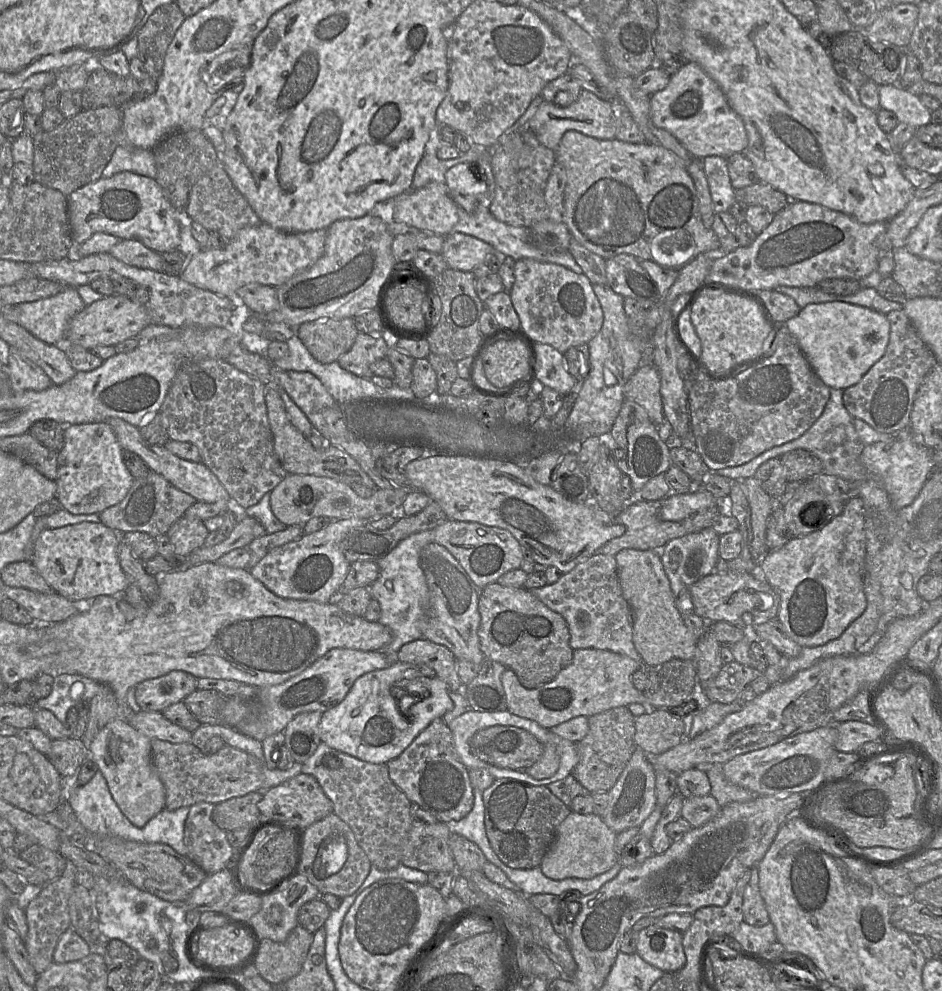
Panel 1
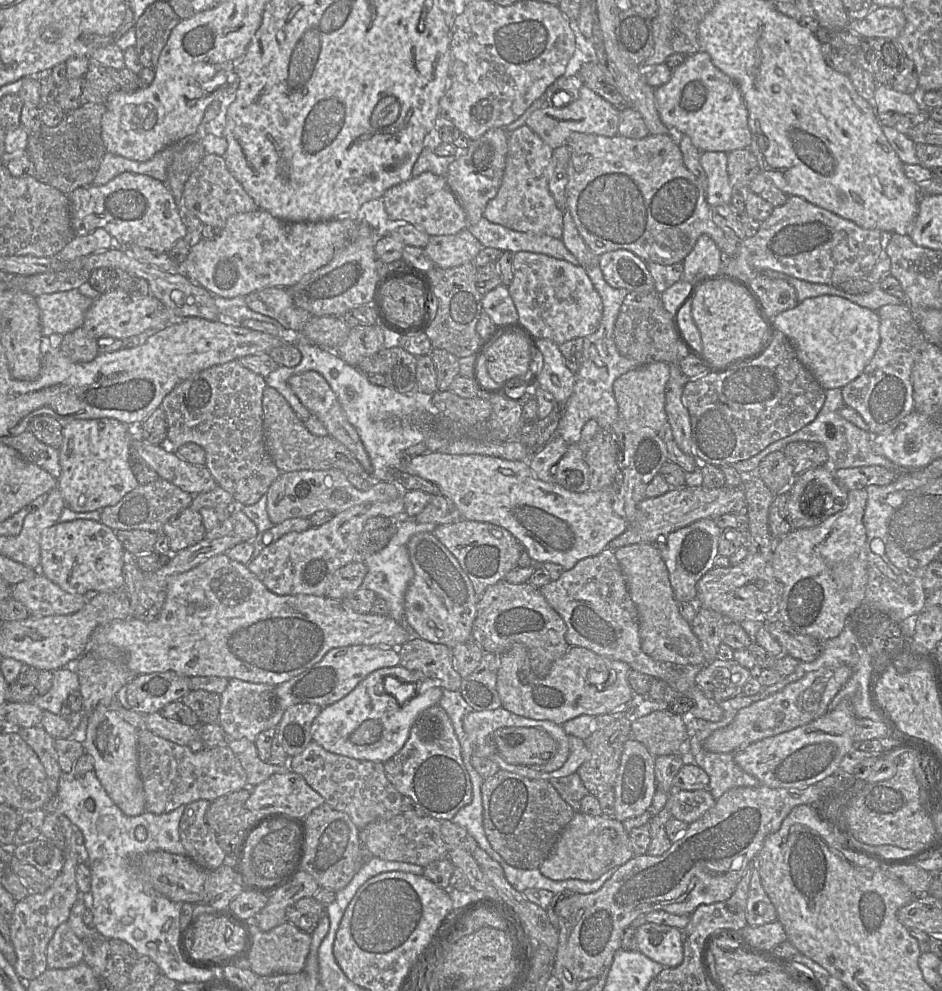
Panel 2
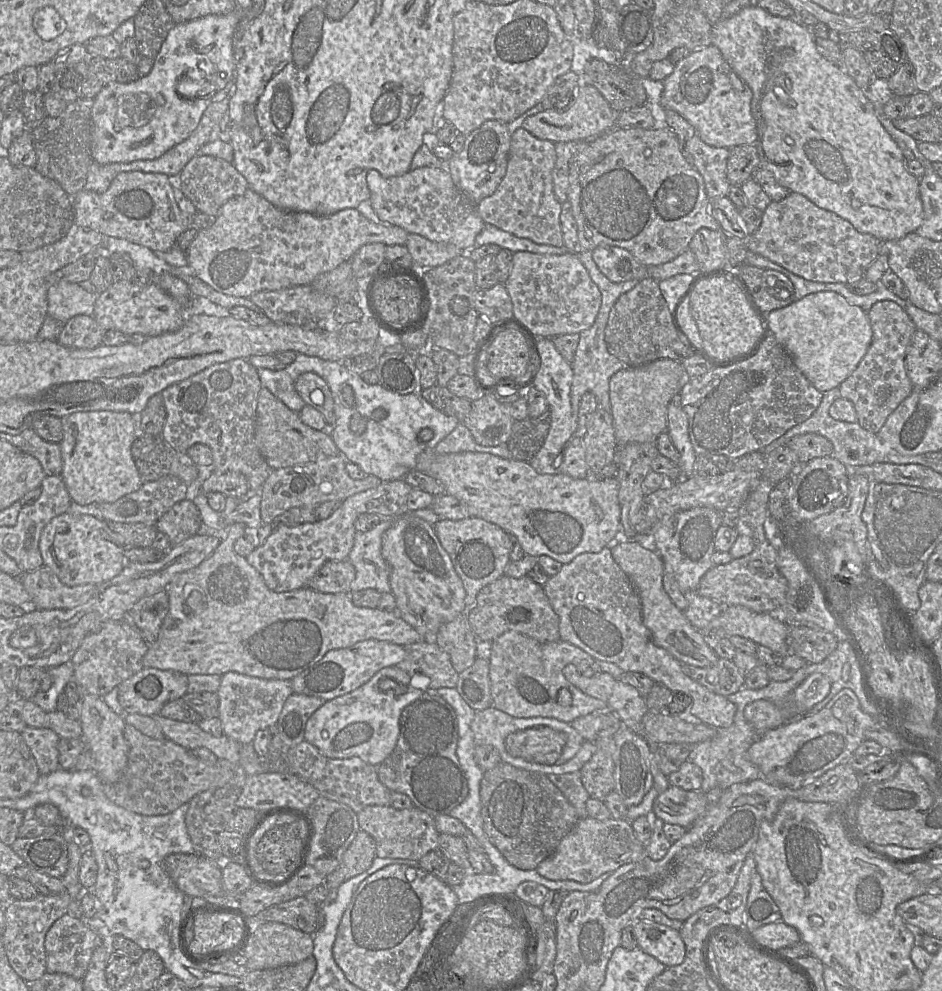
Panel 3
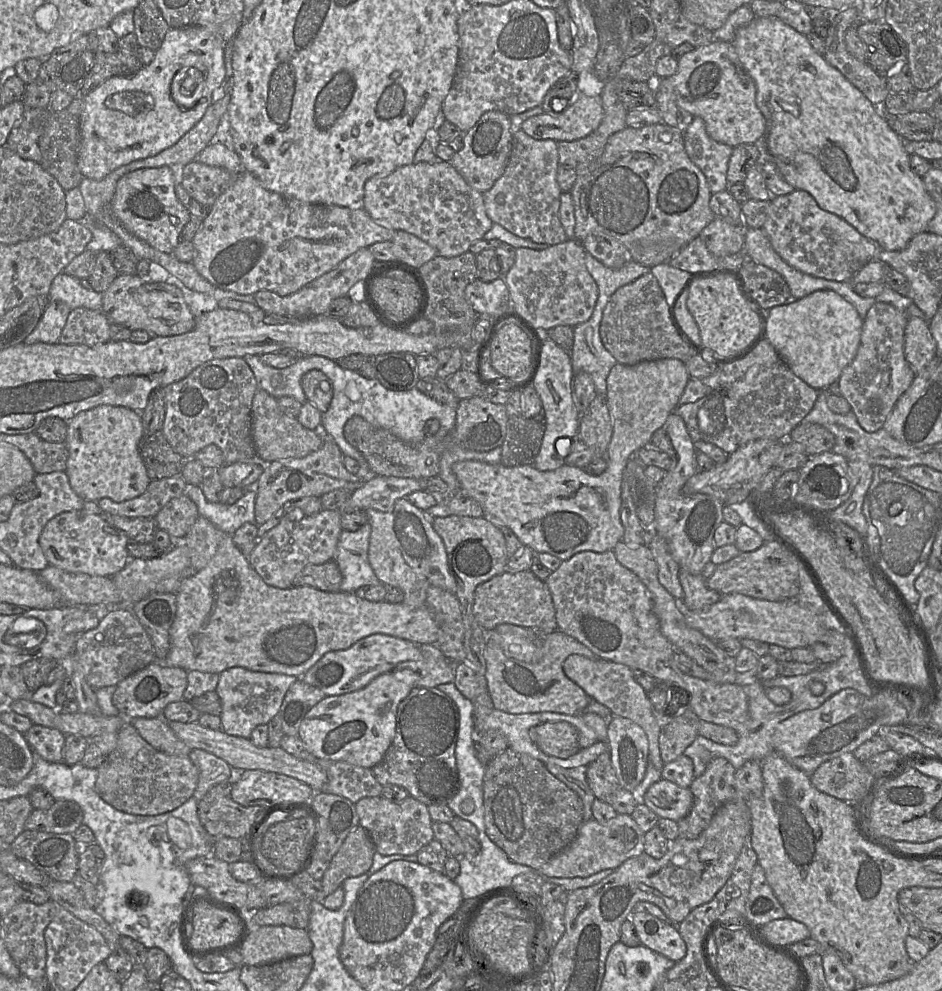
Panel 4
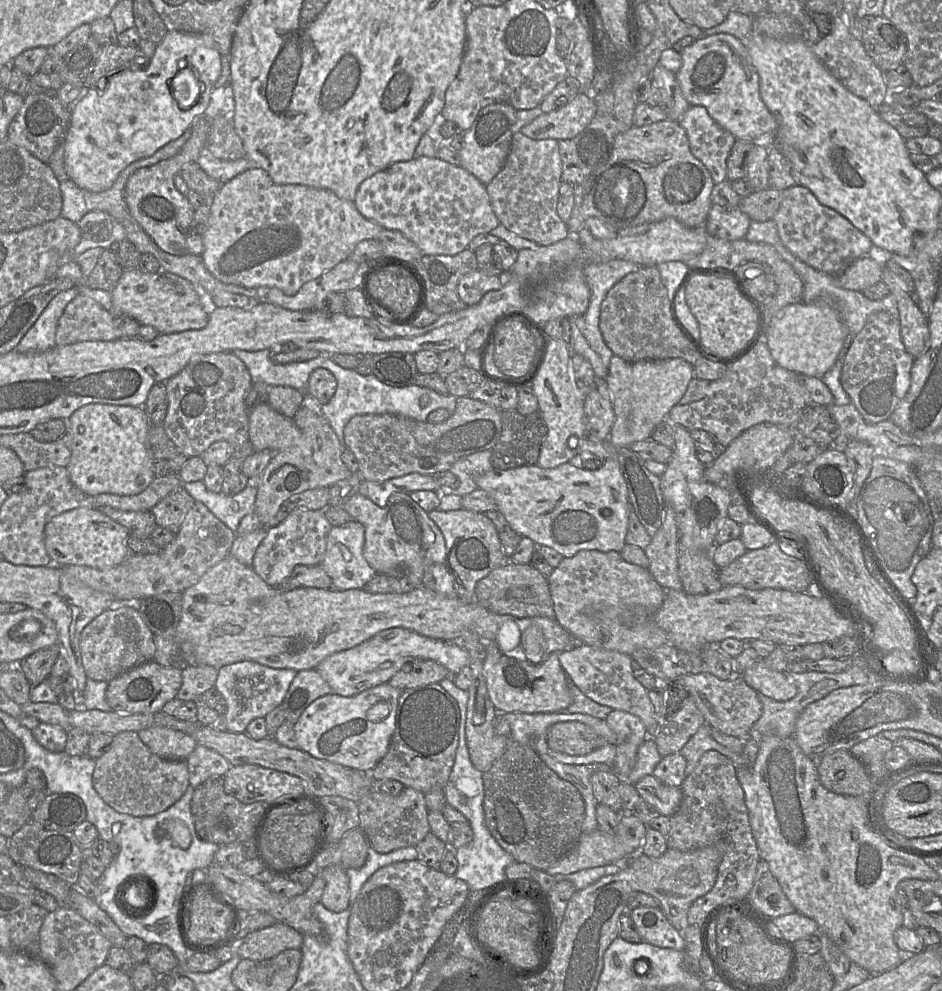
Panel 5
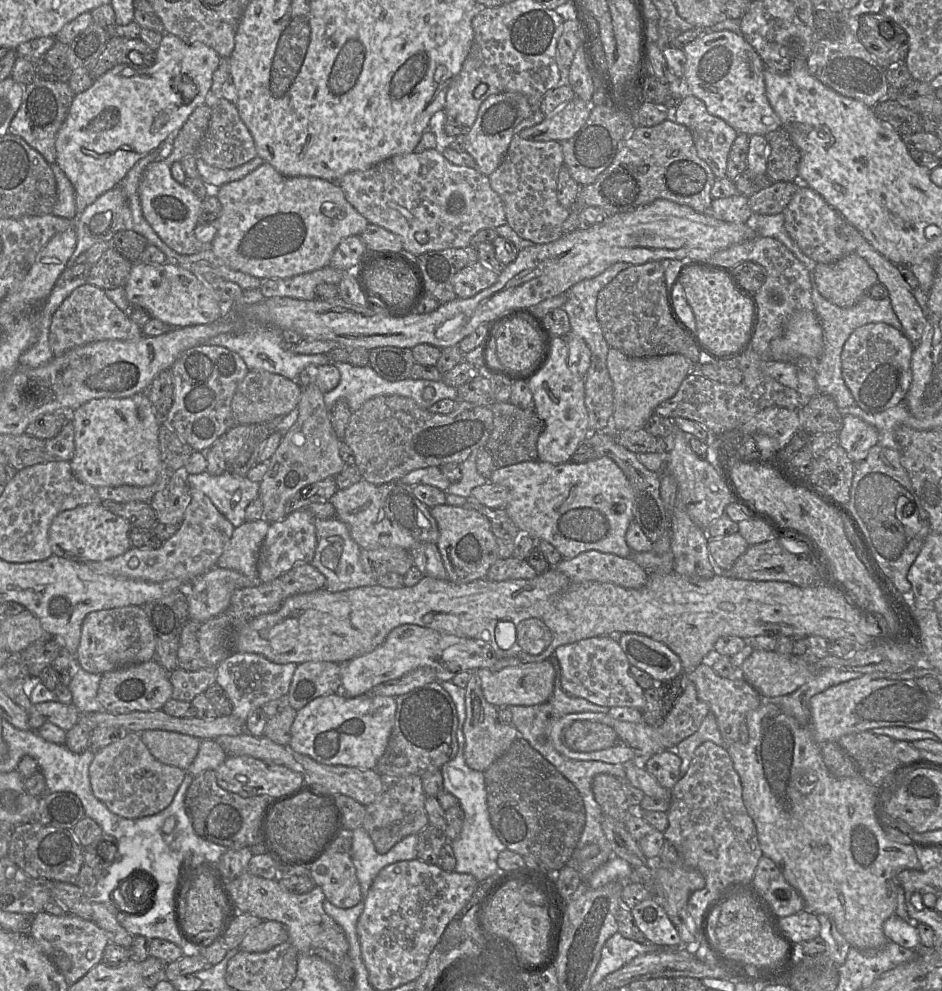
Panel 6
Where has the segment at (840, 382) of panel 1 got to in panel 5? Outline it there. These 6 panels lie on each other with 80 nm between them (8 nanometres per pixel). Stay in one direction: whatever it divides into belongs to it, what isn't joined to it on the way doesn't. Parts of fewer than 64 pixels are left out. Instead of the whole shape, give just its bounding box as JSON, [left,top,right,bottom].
[763,299,852,379]

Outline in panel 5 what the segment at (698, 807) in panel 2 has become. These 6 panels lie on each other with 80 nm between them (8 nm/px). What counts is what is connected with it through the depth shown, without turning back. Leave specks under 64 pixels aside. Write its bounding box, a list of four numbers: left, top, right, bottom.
[635,775,682,816]

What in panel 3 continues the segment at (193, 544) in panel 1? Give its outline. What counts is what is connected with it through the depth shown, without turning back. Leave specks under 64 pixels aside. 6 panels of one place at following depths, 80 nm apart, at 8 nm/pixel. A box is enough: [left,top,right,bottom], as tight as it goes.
[155,499,202,546]

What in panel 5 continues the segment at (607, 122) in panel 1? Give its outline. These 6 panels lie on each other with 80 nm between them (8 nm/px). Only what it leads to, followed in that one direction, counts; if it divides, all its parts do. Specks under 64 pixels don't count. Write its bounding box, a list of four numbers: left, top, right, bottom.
[520,91,595,140]

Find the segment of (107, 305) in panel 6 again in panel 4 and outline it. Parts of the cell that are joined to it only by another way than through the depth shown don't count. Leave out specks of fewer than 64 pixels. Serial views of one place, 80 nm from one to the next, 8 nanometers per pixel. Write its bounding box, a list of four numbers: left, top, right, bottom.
[58,308,111,346]

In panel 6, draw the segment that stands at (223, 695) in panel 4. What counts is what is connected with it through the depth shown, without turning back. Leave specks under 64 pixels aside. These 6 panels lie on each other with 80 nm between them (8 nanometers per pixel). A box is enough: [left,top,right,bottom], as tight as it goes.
[216,652,296,722]

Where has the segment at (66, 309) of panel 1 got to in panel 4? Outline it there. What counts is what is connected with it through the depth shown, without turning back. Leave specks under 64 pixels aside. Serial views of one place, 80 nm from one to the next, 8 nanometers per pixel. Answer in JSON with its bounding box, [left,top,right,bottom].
[49,272,103,311]

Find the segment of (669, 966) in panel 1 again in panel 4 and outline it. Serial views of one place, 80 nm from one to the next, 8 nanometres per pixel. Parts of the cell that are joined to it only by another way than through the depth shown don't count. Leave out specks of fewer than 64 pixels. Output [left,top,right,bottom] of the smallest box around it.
[632,912,686,963]

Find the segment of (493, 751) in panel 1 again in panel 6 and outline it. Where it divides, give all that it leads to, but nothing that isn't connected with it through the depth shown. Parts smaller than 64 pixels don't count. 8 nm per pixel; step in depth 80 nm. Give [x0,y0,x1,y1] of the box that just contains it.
[564,721,619,753]

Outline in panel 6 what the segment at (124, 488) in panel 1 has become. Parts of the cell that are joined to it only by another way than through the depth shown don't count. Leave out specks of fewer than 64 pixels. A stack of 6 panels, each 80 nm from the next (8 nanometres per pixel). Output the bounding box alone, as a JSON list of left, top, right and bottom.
[70,392,163,488]

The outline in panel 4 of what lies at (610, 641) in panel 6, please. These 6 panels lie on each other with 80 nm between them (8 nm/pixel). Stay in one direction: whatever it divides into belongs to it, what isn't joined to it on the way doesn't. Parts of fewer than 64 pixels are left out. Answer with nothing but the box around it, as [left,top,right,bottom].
[563,654,664,771]

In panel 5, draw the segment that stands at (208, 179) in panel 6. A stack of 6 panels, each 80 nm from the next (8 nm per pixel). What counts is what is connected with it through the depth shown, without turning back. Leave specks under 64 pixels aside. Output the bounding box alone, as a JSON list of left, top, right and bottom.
[196,151,258,184]

